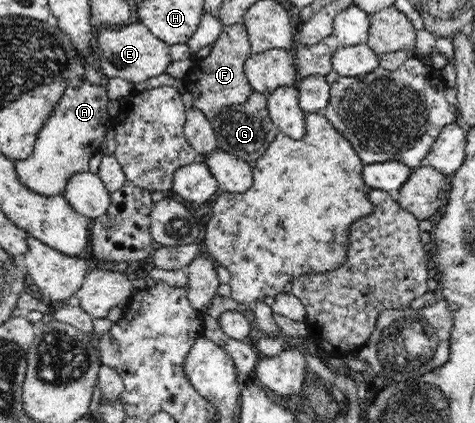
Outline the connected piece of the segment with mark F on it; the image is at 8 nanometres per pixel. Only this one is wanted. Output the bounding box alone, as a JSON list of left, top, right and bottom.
[184,21,255,120]

